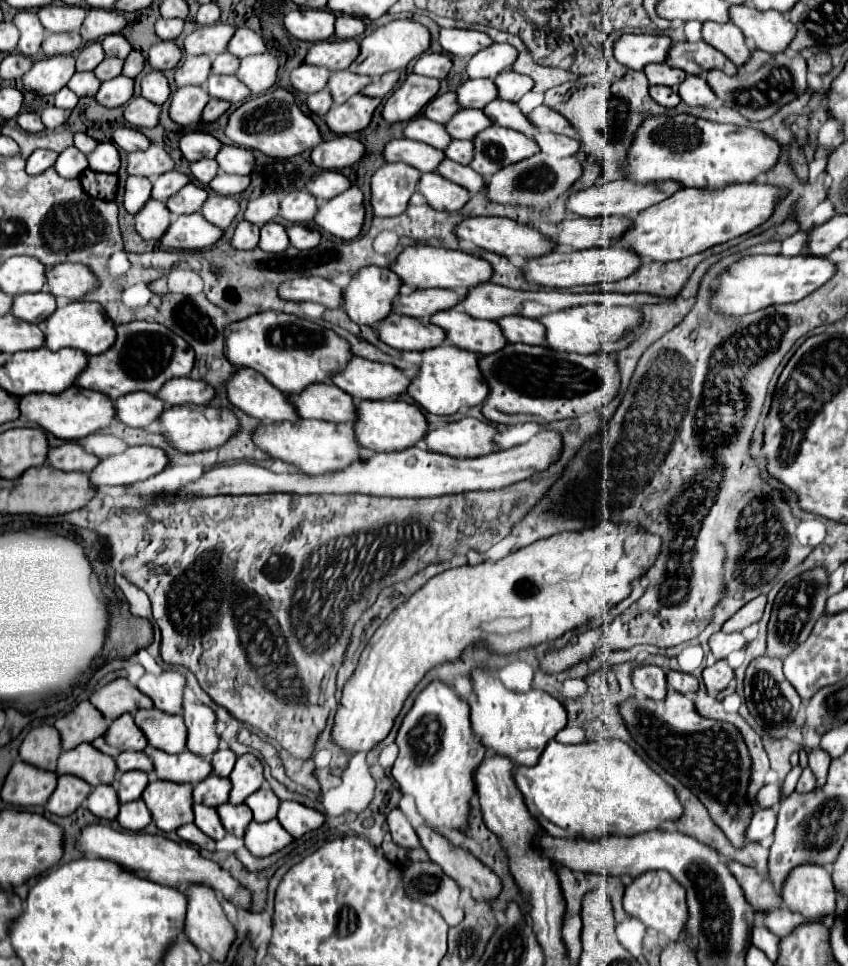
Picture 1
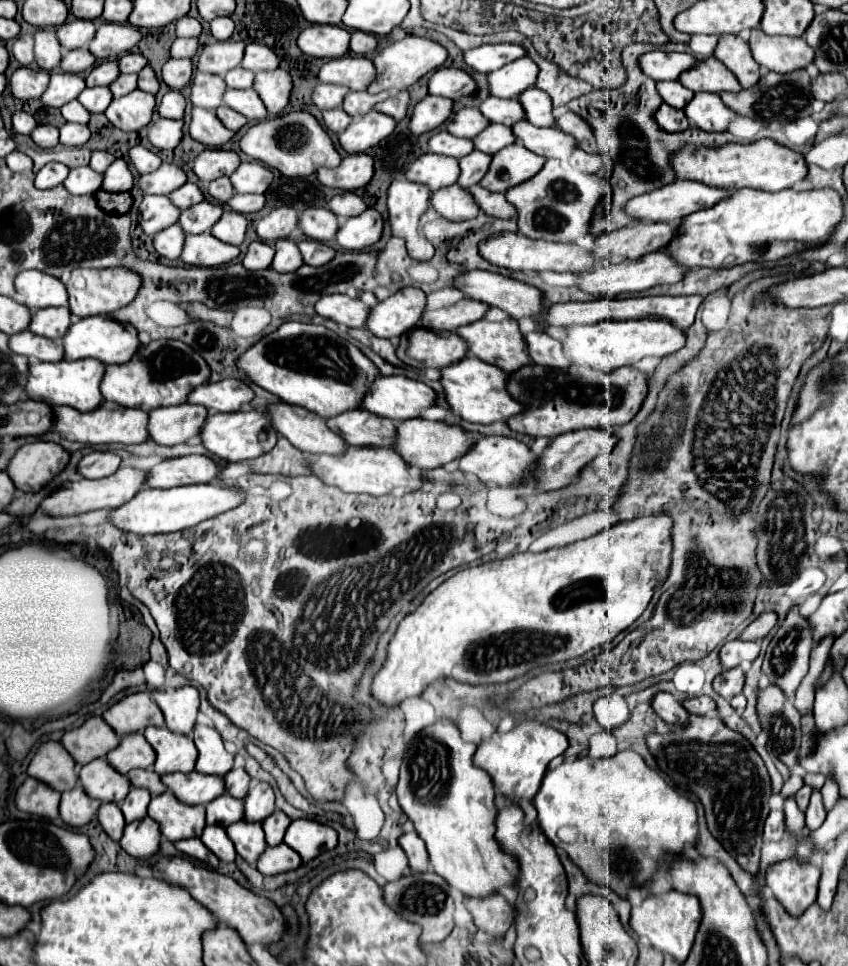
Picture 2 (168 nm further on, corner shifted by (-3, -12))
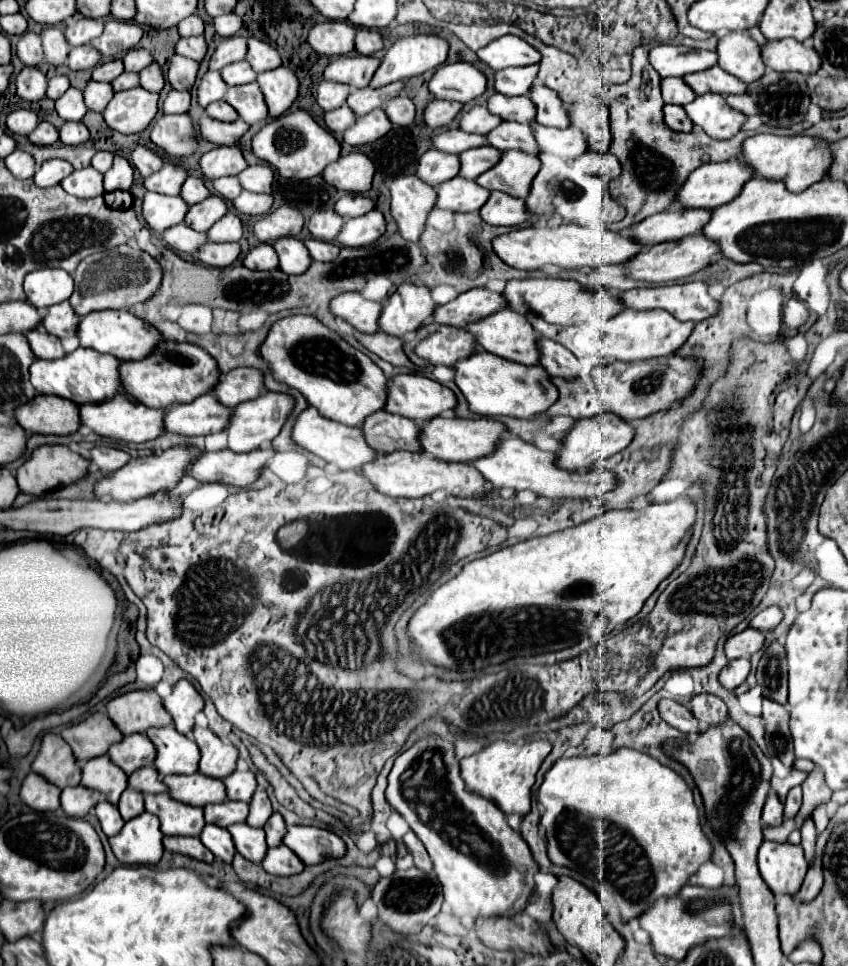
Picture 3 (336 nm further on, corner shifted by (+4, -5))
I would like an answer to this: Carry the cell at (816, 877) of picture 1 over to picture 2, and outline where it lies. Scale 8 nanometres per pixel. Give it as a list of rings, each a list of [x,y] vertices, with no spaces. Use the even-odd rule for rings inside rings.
[[[784,861],[776,863],[766,873],[766,885],[782,907],[792,915],[802,915],[818,897],[820,869],[814,863]]]

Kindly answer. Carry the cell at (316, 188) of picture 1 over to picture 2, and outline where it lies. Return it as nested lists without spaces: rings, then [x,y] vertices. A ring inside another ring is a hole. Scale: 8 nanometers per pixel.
[[[352,191],[334,195],[334,197],[330,199],[328,207],[330,207],[330,211],[332,211],[334,215],[338,215],[340,219],[346,219],[346,217],[350,217],[350,215],[360,215],[360,213],[366,209],[364,201],[362,201],[356,193],[352,193]]]

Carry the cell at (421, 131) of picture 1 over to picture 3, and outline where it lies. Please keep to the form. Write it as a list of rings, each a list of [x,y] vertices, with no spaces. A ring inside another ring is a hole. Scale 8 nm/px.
[[[443,130],[433,138],[433,144],[437,150],[447,152],[447,154],[461,154],[469,148],[479,148],[487,146],[487,136],[479,134],[467,134],[463,130]]]

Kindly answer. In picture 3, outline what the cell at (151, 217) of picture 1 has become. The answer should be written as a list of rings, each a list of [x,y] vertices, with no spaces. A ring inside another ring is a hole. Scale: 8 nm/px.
[[[177,224],[177,226],[169,228],[169,230],[165,230],[163,232],[163,240],[167,242],[169,248],[173,248],[177,252],[191,254],[191,256],[195,256],[195,252],[199,252],[199,248],[209,242],[207,234],[195,232],[187,224]]]

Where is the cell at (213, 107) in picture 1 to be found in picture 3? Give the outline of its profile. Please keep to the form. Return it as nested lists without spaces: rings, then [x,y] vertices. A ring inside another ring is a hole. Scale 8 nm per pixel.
[[[223,100],[213,102],[211,106],[207,106],[205,112],[207,112],[207,116],[211,116],[213,120],[221,120],[221,122],[235,122],[235,120],[239,118],[237,112],[235,112],[227,102],[223,102]]]

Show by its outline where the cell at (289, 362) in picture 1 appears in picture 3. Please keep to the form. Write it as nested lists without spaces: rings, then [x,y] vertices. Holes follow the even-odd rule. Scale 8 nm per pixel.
[[[289,316],[275,322],[263,342],[261,354],[279,382],[297,388],[307,402],[329,420],[361,428],[367,416],[385,408],[389,380],[383,370],[361,350],[347,342],[343,344],[337,332],[313,316]]]

